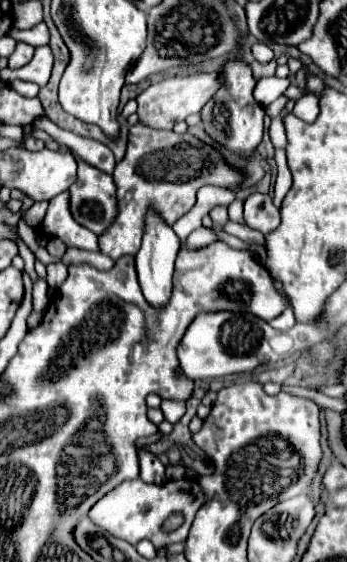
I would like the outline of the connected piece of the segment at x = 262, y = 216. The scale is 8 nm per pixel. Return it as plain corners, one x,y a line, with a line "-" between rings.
253,193
245,201
245,223
251,229
261,231
263,235
271,233
271,229
279,227
279,209
273,205
271,195

